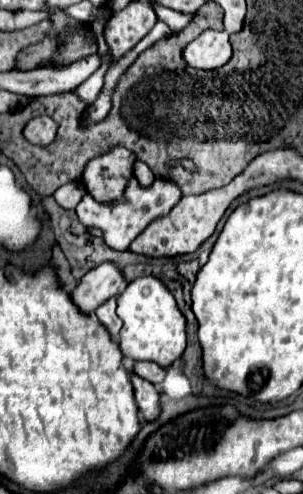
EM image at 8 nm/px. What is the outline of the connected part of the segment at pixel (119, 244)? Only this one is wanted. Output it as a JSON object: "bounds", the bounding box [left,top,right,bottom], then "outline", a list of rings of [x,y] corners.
{"bounds":[75,178,181,250],"outline":[[[137,178],[129,180],[129,186],[125,190],[125,198],[119,200],[117,204],[97,204],[89,194],[85,194],[85,198],[77,204],[75,214],[77,218],[85,224],[85,226],[93,226],[93,228],[101,228],[103,230],[103,240],[111,250],[127,250],[130,244],[139,235],[139,232],[145,230],[147,224],[151,224],[155,218],[169,214],[169,210],[181,200],[181,192],[173,182],[165,182],[165,180],[155,180],[151,188],[141,188],[137,184]]]}

